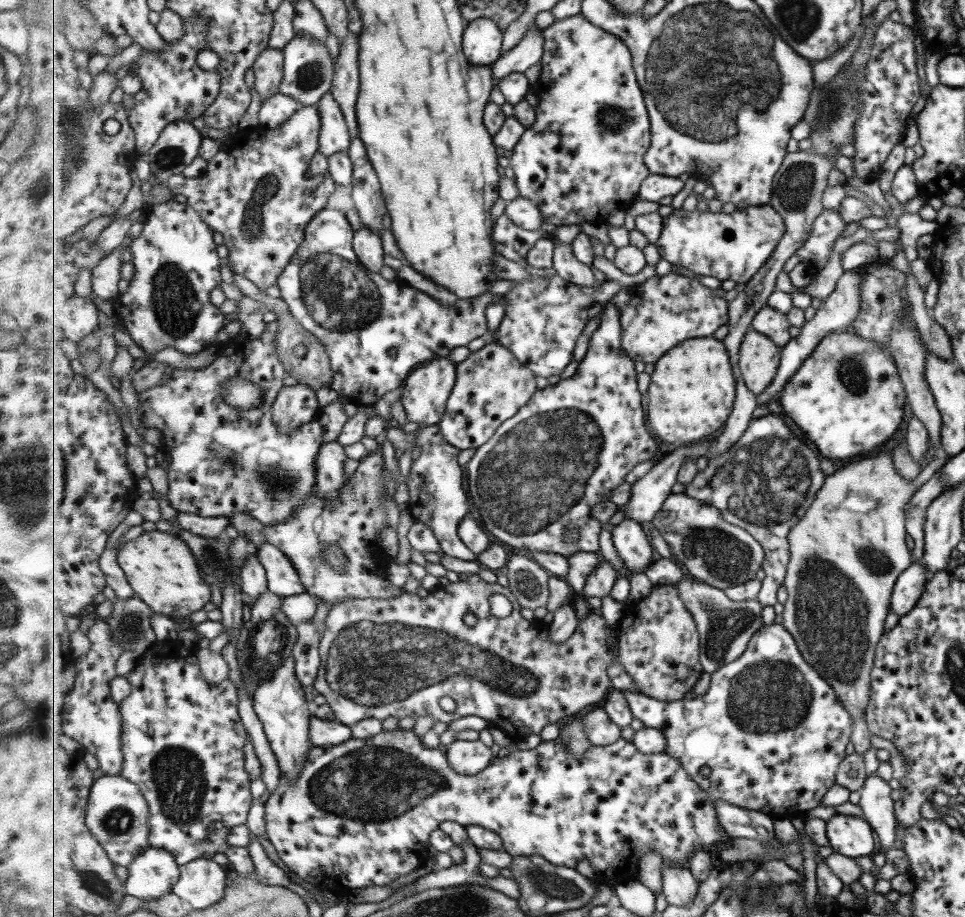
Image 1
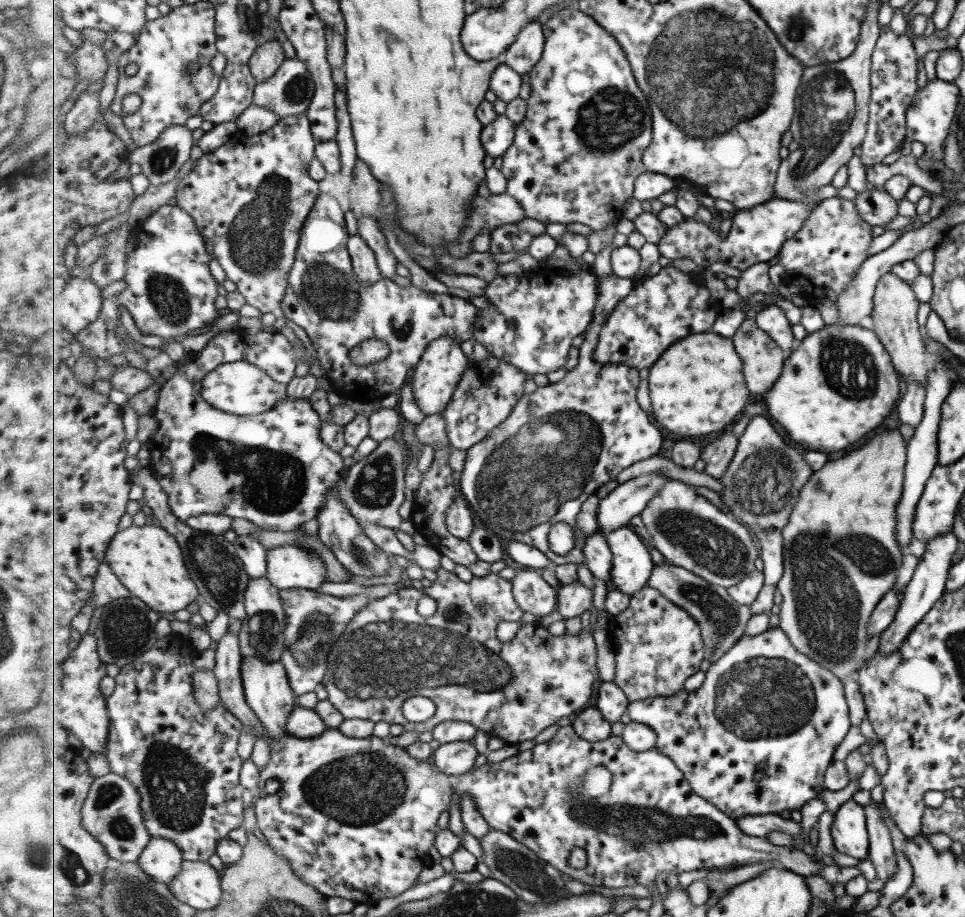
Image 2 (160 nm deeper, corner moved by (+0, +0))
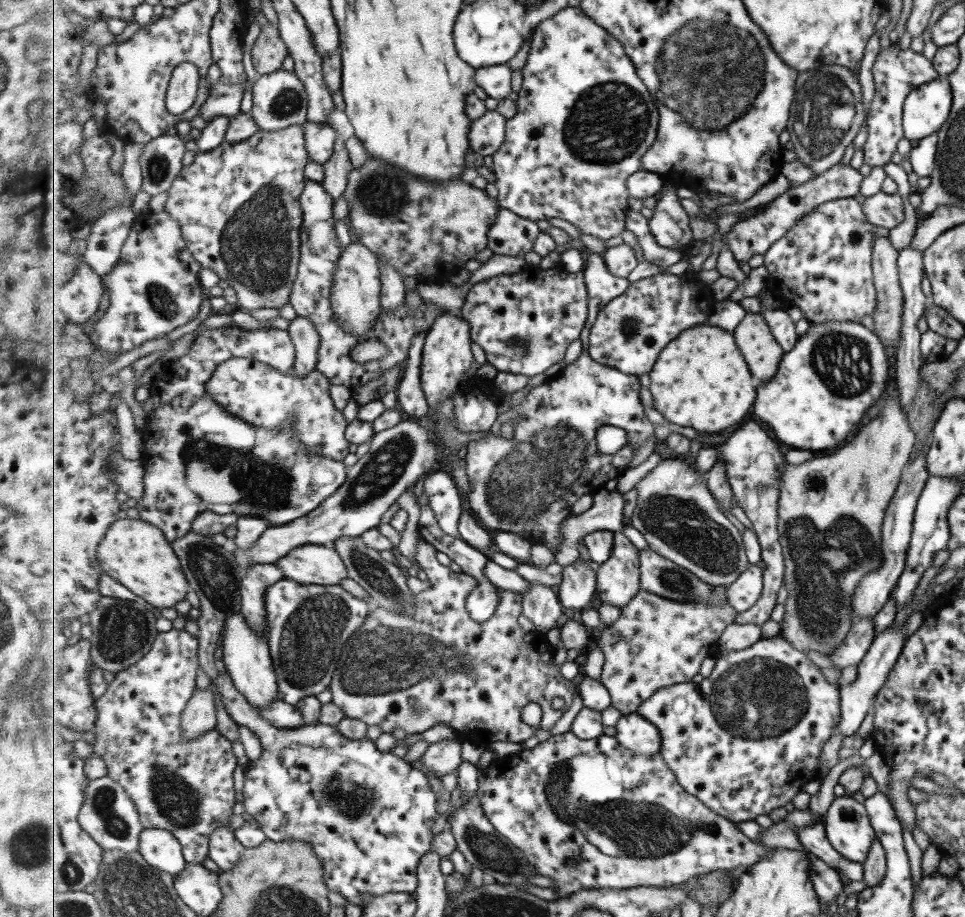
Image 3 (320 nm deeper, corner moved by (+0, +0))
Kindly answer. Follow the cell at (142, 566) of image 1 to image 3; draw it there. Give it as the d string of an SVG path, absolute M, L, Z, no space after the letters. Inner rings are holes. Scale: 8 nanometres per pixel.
M128 517L125 520L117 520L111 525L106 539L99 544L98 552L104 573L119 580L123 586L131 588L135 594L139 594L159 610L175 608L177 602L185 600L191 588L189 580L183 574L183 565L179 562L173 546L167 542L165 533L146 521Z

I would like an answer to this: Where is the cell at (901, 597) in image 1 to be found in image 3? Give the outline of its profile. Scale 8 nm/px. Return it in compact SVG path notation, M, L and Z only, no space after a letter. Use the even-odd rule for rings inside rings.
M872 617L861 618L849 628L845 643L835 647L835 652L828 656L833 667L840 670L861 663L863 656L866 655L874 640Z

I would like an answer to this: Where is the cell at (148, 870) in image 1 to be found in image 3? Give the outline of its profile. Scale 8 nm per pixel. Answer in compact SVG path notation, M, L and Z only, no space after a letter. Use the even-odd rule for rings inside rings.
M150 828L143 831L139 852L151 866L174 876L181 874L188 863L178 837L165 829Z

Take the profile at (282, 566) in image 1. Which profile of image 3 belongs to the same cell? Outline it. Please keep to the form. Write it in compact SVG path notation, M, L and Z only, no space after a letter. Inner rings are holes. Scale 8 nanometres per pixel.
M306 545L295 548L278 561L283 576L299 584L335 586L349 576L347 566L332 545Z

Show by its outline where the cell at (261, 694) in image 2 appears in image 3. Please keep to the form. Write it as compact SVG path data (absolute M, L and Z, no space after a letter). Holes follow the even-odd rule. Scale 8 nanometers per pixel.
M241 613L227 618L222 632L222 661L229 670L235 686L256 708L274 703L274 700L278 699L280 686L269 641L251 627Z

